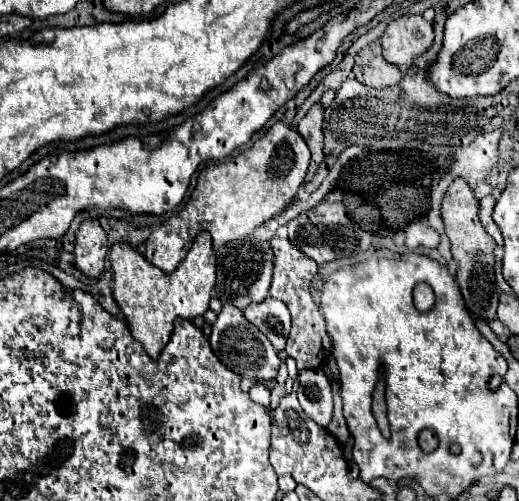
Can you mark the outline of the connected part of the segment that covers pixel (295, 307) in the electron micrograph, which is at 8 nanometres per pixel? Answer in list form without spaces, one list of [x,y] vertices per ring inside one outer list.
[[[272,238],[272,248],[274,248],[274,276],[272,276],[270,296],[282,300],[292,314],[292,330],[286,340],[286,354],[298,362],[298,370],[320,368],[328,360],[332,342],[326,330],[324,314],[314,304],[310,292],[310,282],[318,272],[318,264],[306,258],[304,254],[300,254],[298,248],[294,248],[288,240]]]

